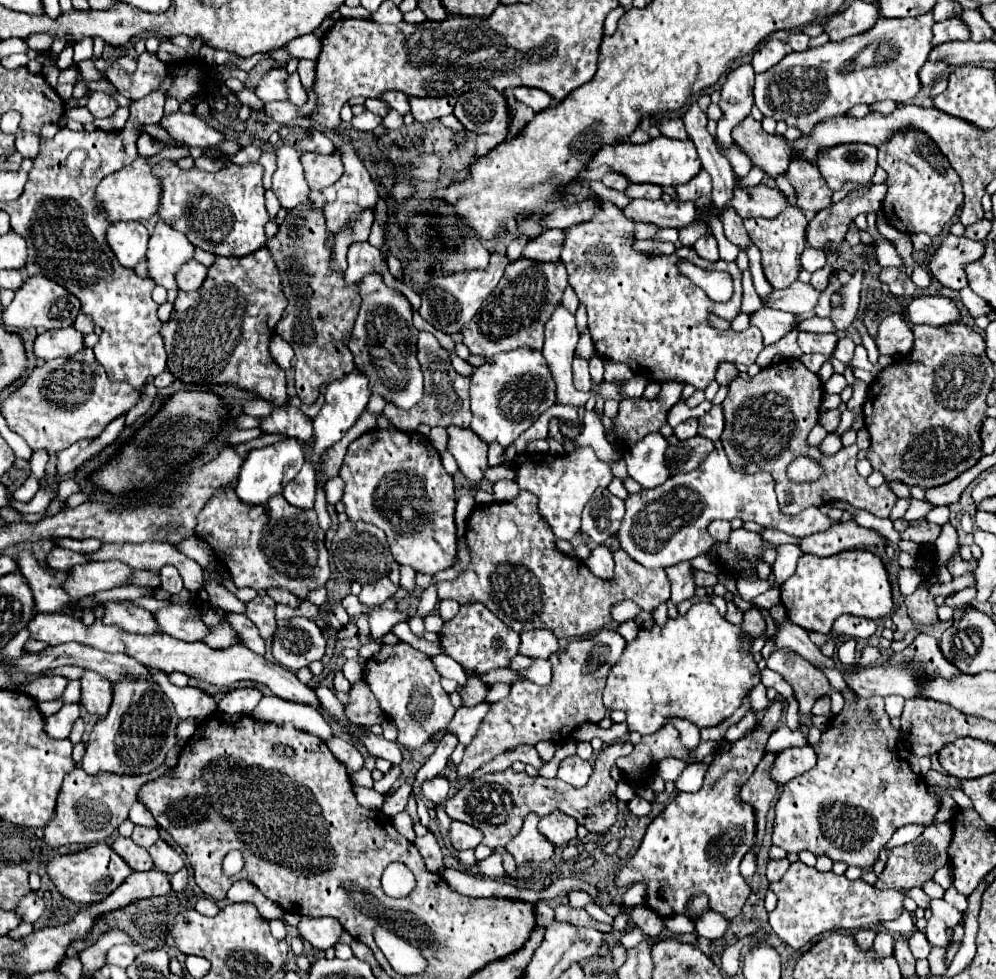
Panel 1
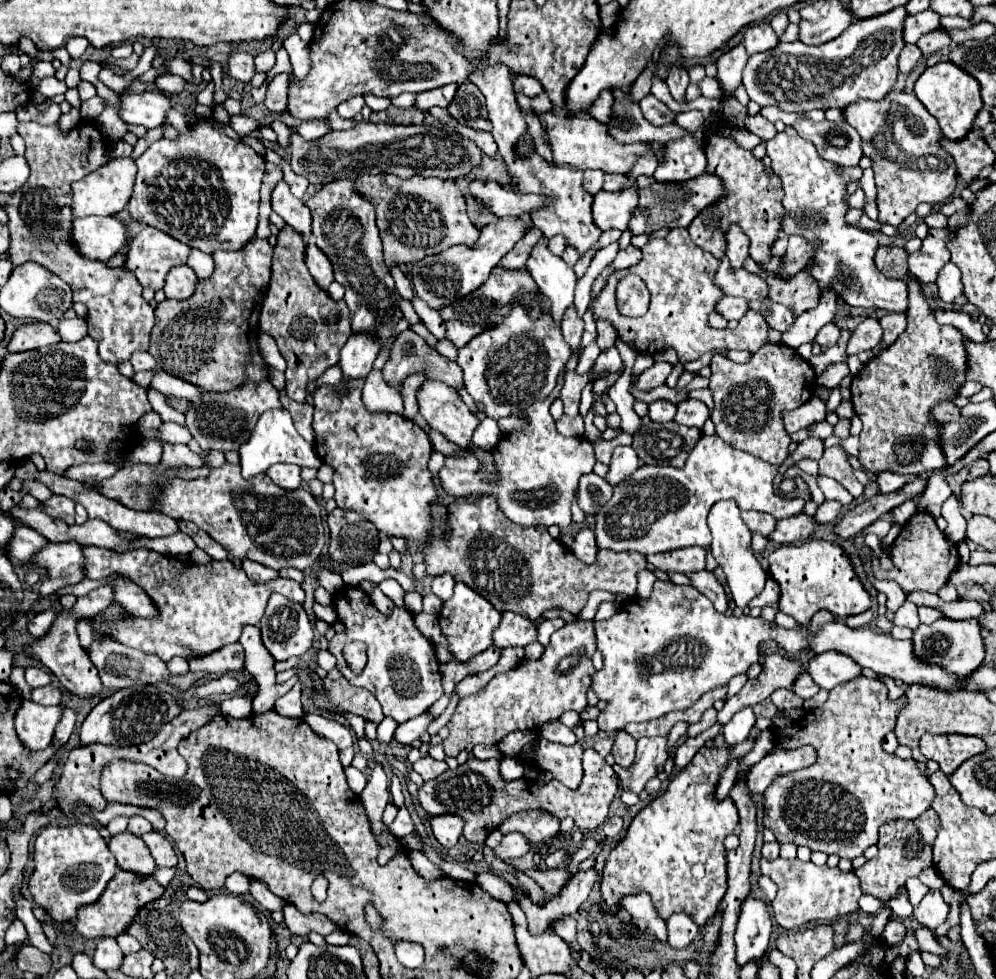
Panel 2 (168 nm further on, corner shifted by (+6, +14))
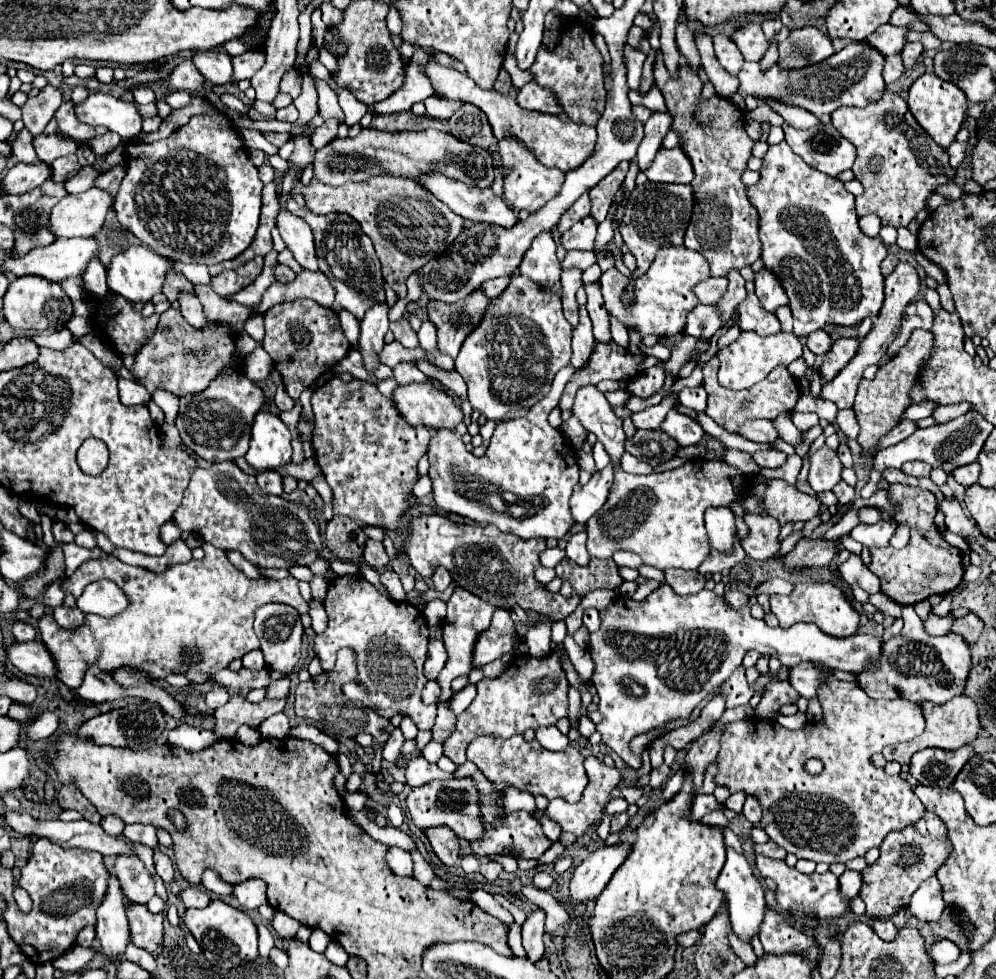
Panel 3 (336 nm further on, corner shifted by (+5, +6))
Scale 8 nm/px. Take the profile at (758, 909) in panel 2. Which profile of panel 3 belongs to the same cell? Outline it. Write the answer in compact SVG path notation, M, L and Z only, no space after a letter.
M727 846L727 862L717 878L717 890L723 892L725 902L727 902L727 914L731 920L733 930L737 932L737 936L743 942L751 942L751 936L759 934L759 926L761 926L761 918L763 918L763 908L765 908L765 898L763 898L763 888L759 884L759 880L753 876L749 862L745 860L745 856L733 848Z

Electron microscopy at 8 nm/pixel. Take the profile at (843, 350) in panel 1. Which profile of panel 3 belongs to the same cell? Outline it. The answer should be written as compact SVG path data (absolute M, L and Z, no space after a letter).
M815 330L815 332L811 332L811 334L805 338L805 346L807 346L817 358L821 358L821 356L827 354L827 348L831 348L831 338L829 338L829 334L827 334L825 330Z

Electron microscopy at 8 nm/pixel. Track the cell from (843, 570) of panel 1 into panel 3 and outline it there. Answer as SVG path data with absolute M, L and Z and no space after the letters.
M811 580L807 584L799 584L789 596L777 596L777 594L771 596L771 612L779 618L781 628L789 628L797 622L811 622L819 626L821 632L835 638L853 636L859 626L859 614L847 602L841 588L835 582L823 582L823 580Z

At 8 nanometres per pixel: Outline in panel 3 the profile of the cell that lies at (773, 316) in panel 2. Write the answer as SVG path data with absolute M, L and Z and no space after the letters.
M749 294L743 304L737 308L737 326L745 332L757 332L761 336L769 336L779 332L779 320L775 314L765 312L759 298L755 294Z

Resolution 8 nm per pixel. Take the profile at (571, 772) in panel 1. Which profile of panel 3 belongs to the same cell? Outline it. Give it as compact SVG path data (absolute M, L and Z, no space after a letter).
M515 734L507 740L497 736L477 736L467 746L467 760L471 760L485 778L493 784L493 790L503 800L507 786L513 786L521 792L529 792L533 796L545 796L547 800L563 798L567 802L579 802L583 796L583 790L589 782L587 772L583 768L583 754L577 746L569 744L561 752L551 752L543 748L537 740L527 742L523 736Z

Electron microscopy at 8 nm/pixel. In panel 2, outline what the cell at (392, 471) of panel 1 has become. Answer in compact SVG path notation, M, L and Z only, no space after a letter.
M354 380L354 388L350 388L342 400L334 400L334 388L330 386L320 386L314 396L316 452L322 462L334 468L334 500L342 510L354 510L366 516L366 520L376 524L376 528L386 536L428 542L430 528L434 524L432 502L438 496L432 472L428 470L428 460L432 454L430 438L418 424L404 418L402 414L368 412L360 400L362 386L364 380Z

